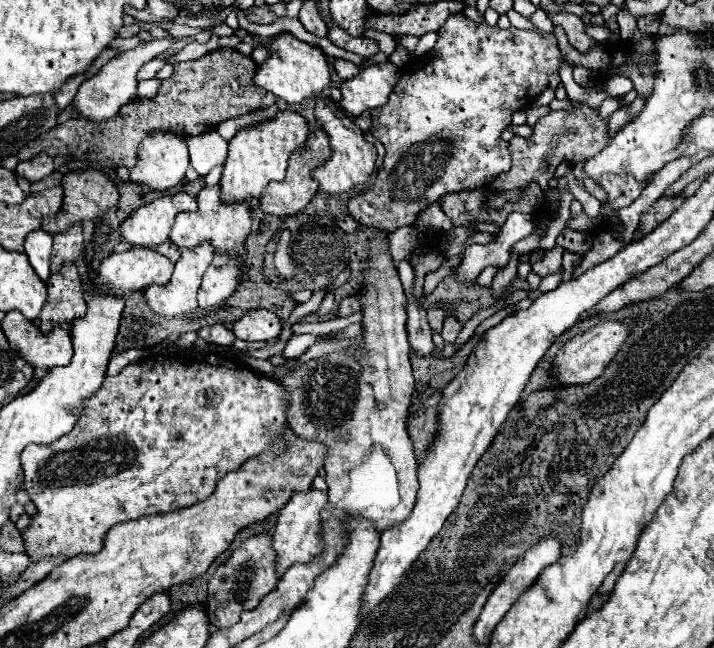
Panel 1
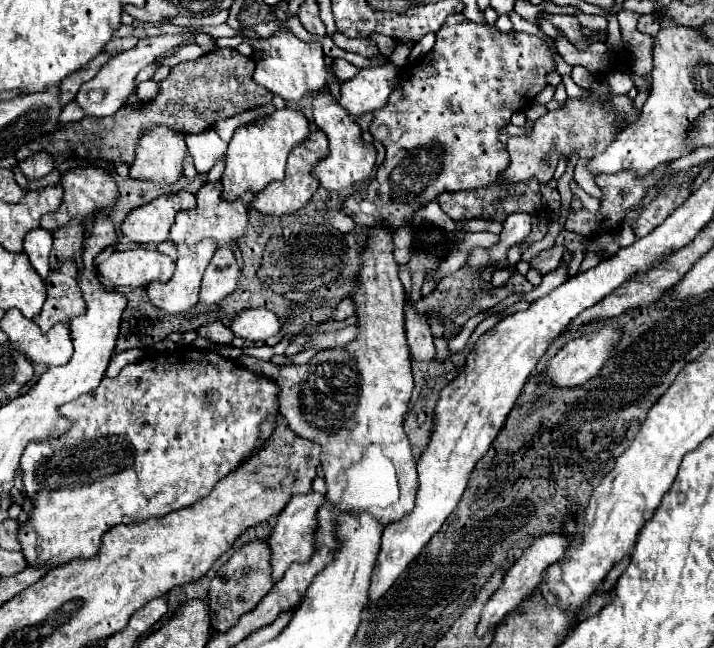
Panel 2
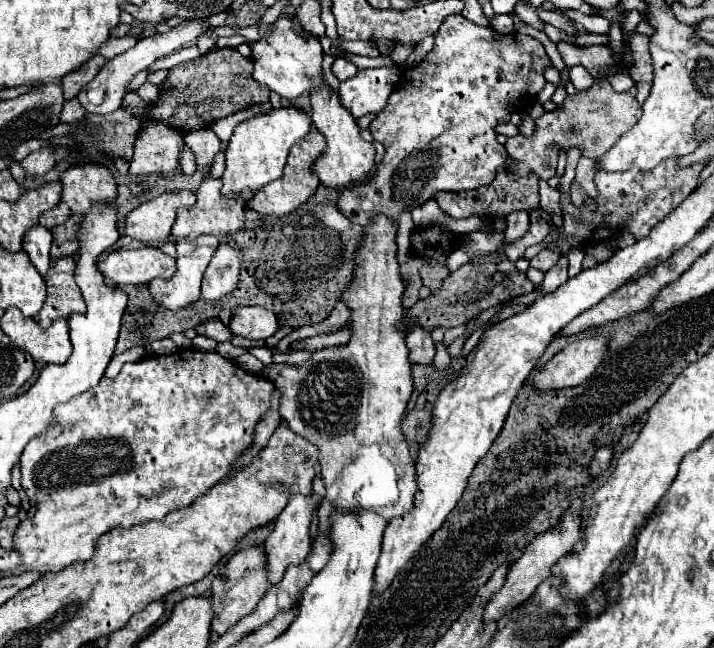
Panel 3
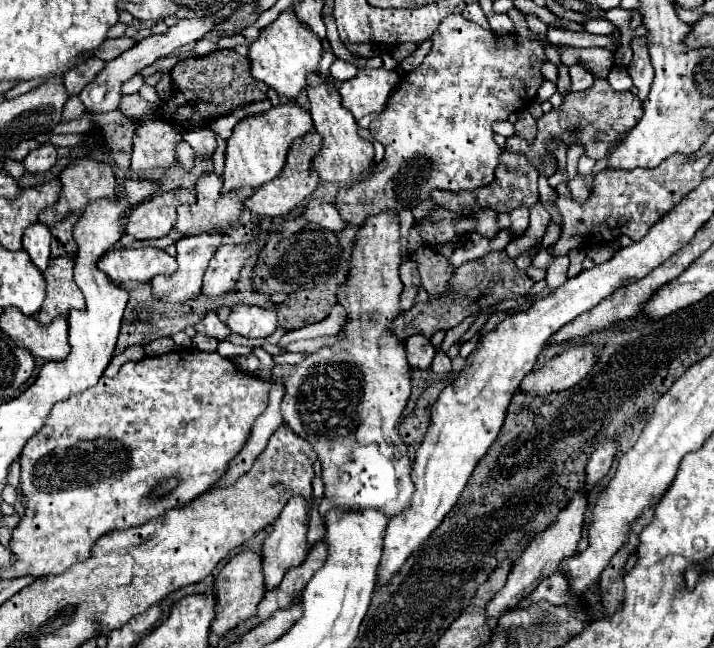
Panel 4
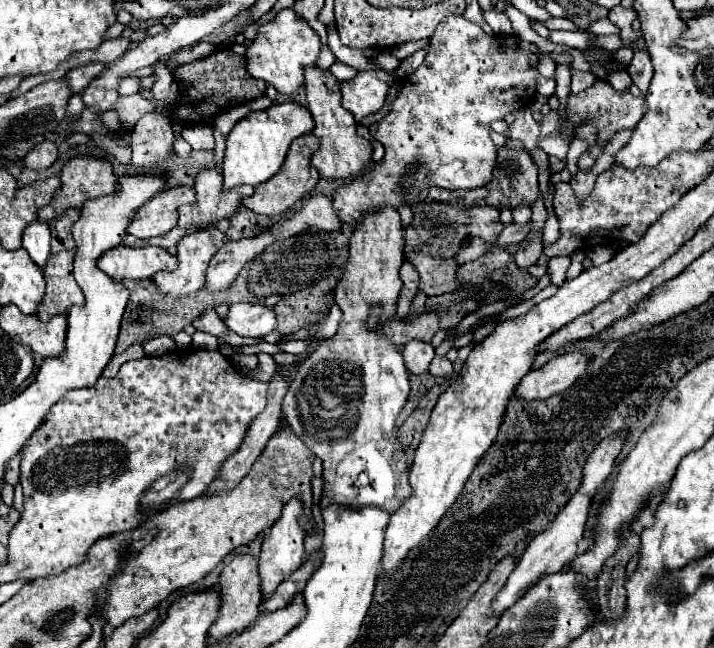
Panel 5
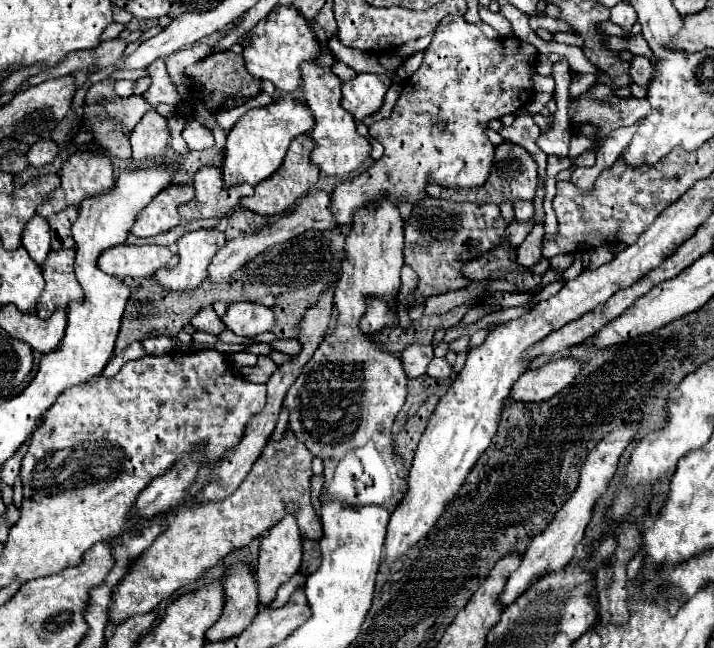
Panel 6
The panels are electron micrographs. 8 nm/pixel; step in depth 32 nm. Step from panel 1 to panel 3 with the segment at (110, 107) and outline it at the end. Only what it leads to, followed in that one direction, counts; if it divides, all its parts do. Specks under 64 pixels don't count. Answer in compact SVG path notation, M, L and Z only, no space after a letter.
M186 20L186 22L178 24L176 28L172 28L172 30L166 32L166 34L156 34L156 36L152 36L152 38L142 38L142 40L138 40L138 44L136 44L134 48L130 48L130 50L126 50L124 54L118 54L116 58L108 60L108 62L104 64L104 68L96 74L96 78L94 78L92 82L88 82L88 84L80 90L80 94L78 94L80 104L82 104L82 106L86 108L86 112L90 112L90 114L110 114L110 112L118 110L120 104L122 104L122 98L126 96L126 90L124 90L124 88L128 86L128 82L132 80L134 74L138 74L140 70L148 68L156 58L162 58L162 56L166 56L166 54L172 54L172 52L176 52L176 50L182 50L182 48L194 44L194 40L196 40L200 34L204 34L208 28L210 28L210 24L206 24L206 22Z

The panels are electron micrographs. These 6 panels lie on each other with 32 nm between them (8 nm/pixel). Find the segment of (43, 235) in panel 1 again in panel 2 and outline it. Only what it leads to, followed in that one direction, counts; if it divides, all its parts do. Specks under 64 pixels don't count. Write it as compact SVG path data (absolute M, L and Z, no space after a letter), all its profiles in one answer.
M34 228L24 238L24 252L28 254L32 266L42 278L46 278L50 272L50 264L48 264L50 250L52 250L52 234L44 232L44 228Z

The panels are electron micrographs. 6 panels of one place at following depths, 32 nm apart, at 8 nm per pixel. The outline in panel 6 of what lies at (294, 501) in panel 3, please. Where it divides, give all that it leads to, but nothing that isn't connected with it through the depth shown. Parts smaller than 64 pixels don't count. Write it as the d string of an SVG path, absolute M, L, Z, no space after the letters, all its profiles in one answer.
M288 506L288 514L284 520L280 520L274 528L270 528L260 542L260 552L258 552L258 564L254 568L256 572L256 584L258 584L258 596L260 596L260 606L268 604L272 596L276 596L280 584L286 584L298 570L302 562L302 538L300 538L300 528L294 518L296 506Z

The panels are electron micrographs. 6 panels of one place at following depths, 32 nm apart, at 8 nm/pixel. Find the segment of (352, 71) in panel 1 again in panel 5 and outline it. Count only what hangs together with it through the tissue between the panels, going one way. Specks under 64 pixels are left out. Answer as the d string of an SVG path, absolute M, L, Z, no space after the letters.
M334 62L334 64L330 66L330 72L332 72L340 82L346 82L346 80L350 80L350 78L354 78L354 76L358 74L352 66L348 66L348 64L344 64L344 62Z

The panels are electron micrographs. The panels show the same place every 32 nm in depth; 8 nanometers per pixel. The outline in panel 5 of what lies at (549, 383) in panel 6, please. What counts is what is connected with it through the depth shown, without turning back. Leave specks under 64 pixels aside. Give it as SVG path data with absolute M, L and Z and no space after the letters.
M568 352L552 358L538 370L530 370L516 386L514 396L526 400L546 400L570 388L586 370L588 358L580 352Z

